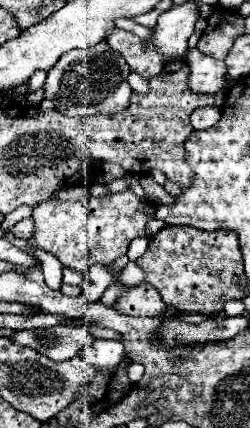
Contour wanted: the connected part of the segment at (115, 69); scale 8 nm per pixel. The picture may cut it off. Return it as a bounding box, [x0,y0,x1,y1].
[44,40,130,116]

